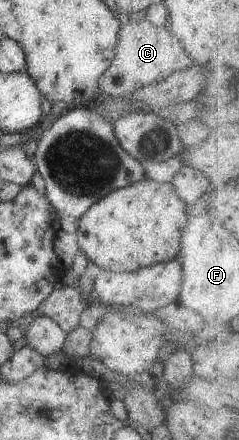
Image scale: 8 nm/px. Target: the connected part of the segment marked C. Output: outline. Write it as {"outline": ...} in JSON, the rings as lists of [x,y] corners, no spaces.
{"outline":[[[144,20],[128,21],[122,24],[118,32],[116,44],[117,54],[110,67],[98,78],[98,97],[125,96],[137,92],[141,87],[159,82],[174,72],[191,67],[194,62],[185,54],[181,42],[173,36],[164,26],[158,27]]]}

